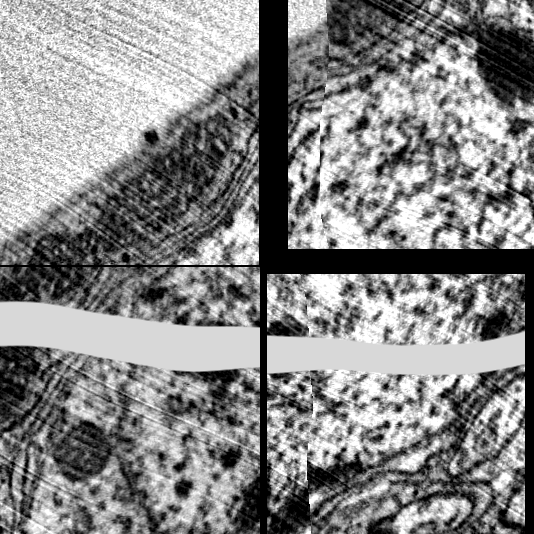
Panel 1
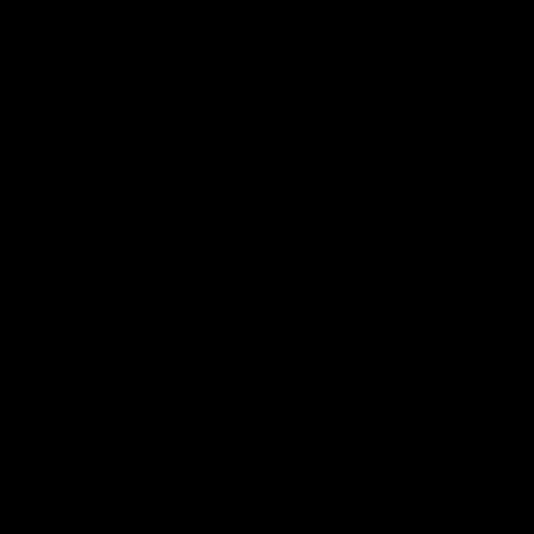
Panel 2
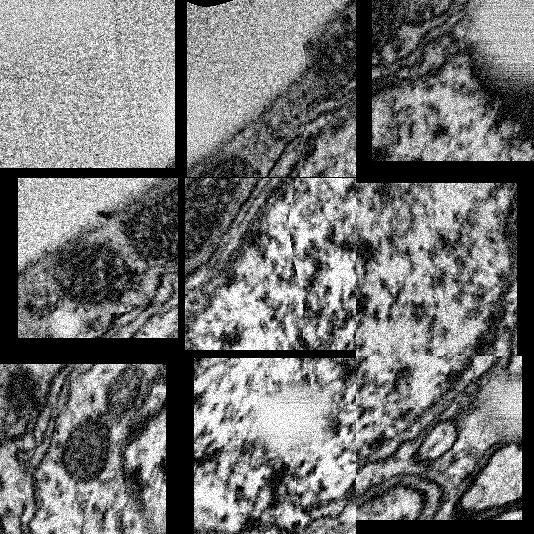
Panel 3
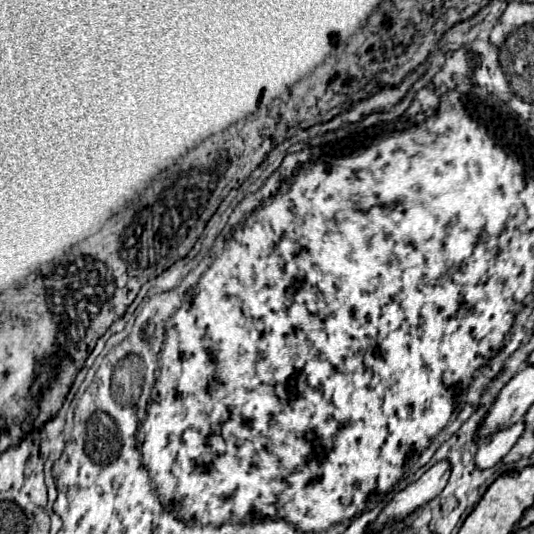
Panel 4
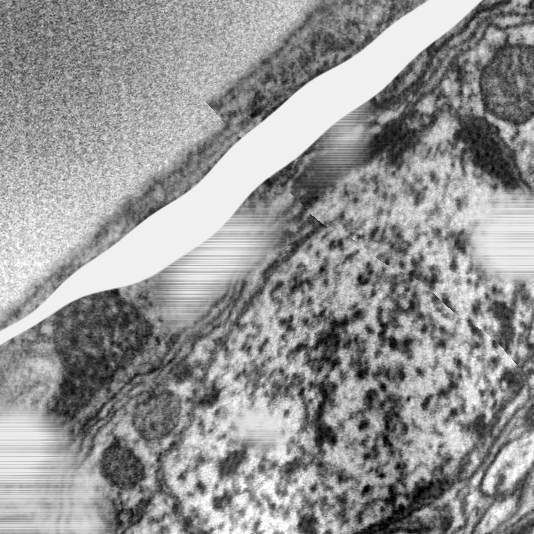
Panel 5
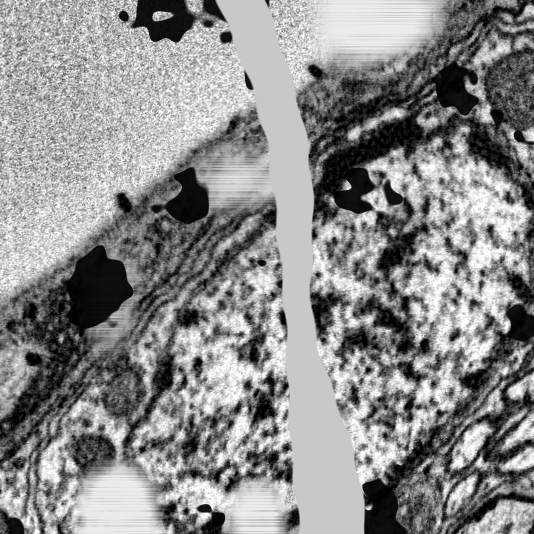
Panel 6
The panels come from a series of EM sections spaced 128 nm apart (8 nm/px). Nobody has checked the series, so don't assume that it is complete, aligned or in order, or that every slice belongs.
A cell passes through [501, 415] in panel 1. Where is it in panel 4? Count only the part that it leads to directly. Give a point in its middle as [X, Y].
[432, 483]

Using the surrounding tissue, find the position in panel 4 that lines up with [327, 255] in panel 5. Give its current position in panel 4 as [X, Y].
[295, 234]

